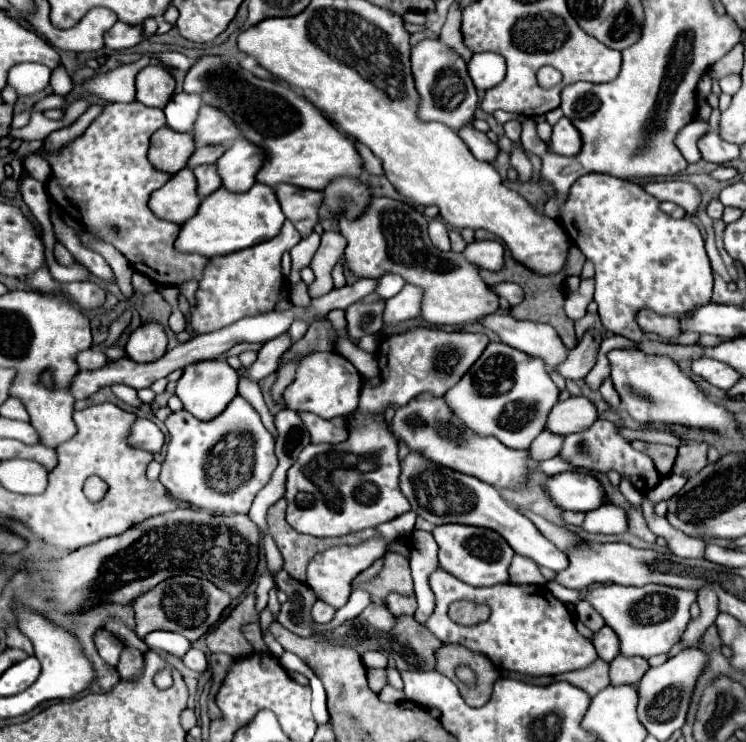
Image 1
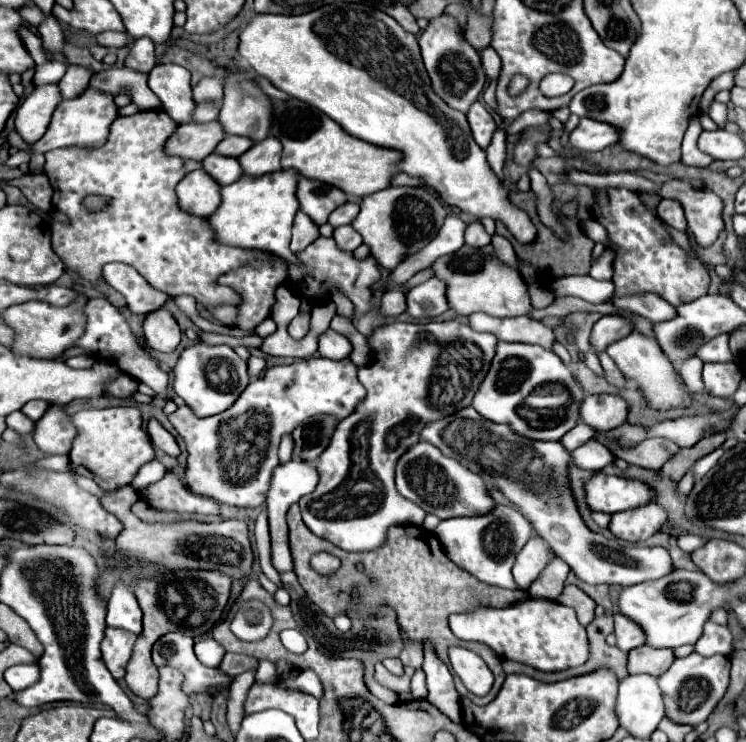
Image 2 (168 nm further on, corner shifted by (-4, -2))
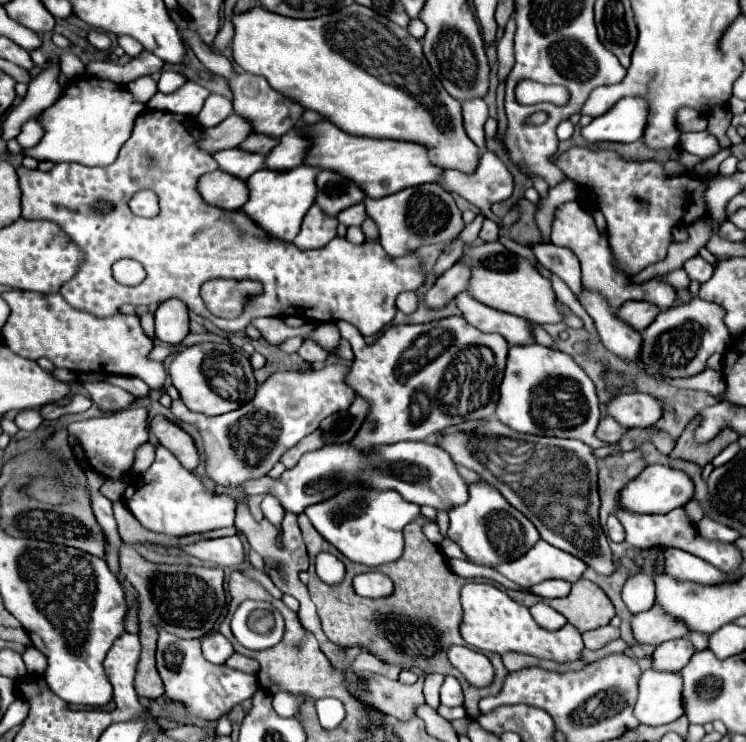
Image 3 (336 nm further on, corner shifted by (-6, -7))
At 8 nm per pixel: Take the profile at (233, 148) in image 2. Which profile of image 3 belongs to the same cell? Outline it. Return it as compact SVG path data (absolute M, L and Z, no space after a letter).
M251 133L251 135L239 145L239 149L249 151L249 153L261 153L261 155L267 155L275 145L277 145L277 139L269 139L267 135Z

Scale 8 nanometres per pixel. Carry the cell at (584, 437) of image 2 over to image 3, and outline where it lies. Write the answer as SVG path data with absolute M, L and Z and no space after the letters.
M611 417L601 419L597 425L597 439L605 441L605 443L617 443L623 433L625 433L625 427L615 423Z

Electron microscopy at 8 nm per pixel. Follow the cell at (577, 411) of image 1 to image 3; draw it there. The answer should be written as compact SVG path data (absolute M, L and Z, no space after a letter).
M621 393L607 403L607 415L617 419L621 427L651 427L661 417L661 401L645 393Z

